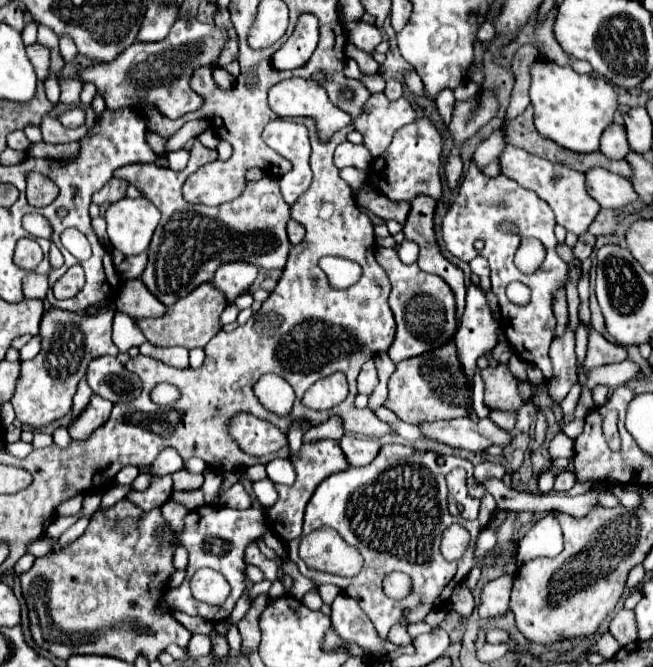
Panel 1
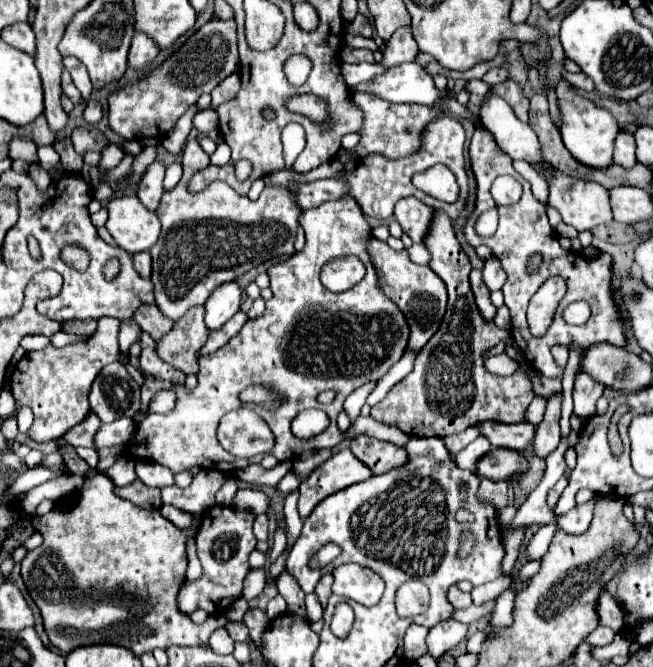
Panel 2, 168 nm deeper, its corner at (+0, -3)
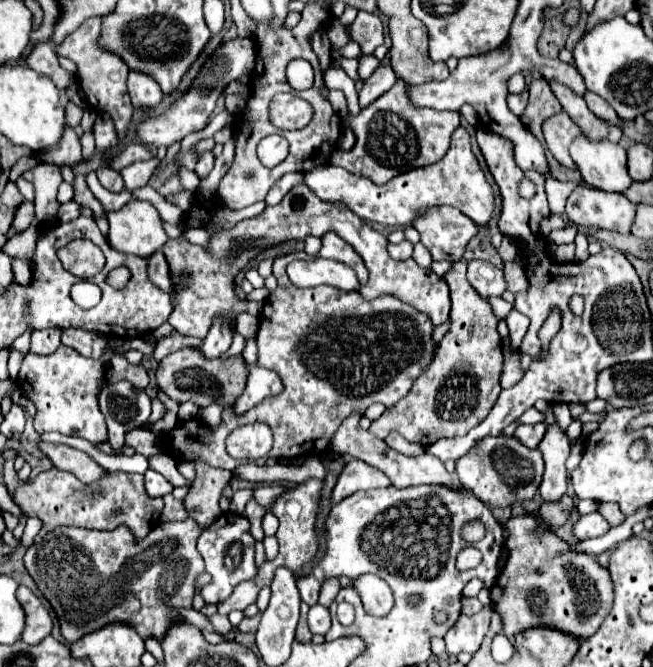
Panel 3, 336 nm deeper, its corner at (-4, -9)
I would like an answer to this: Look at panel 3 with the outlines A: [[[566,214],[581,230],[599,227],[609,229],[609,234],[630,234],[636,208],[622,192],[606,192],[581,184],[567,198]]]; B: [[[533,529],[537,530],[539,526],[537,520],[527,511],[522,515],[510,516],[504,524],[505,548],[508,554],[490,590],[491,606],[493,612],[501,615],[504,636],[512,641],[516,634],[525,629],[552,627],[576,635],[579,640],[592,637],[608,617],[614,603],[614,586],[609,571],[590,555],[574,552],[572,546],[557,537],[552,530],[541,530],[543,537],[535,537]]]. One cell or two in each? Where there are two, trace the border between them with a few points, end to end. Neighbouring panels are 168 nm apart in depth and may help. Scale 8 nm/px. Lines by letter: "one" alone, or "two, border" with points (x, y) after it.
A: one
B: one

